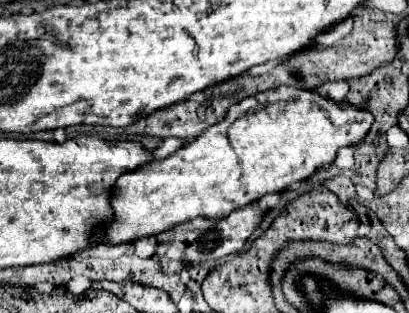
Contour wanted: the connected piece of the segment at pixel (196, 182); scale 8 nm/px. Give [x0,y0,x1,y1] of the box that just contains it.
[104,87,374,245]

